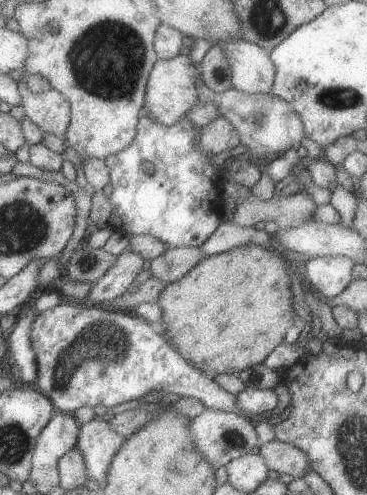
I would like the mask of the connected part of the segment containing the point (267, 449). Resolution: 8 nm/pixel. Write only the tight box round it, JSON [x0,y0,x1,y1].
[255,439,308,478]

